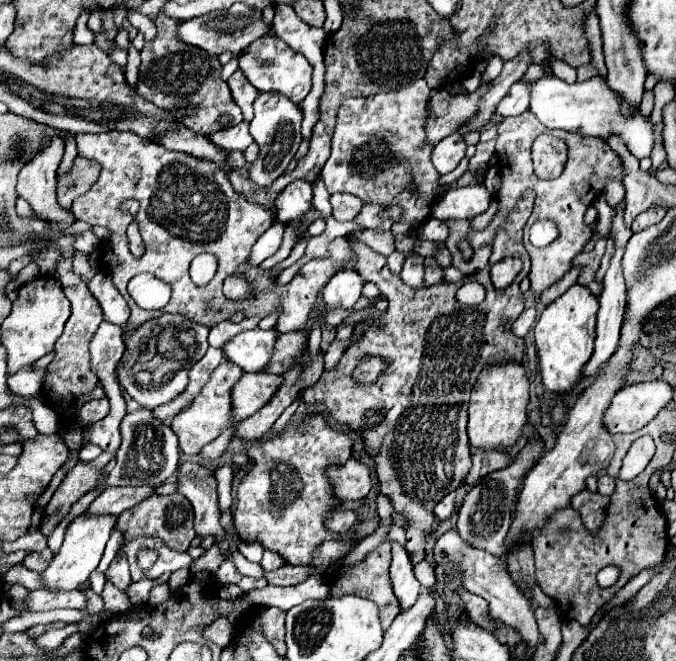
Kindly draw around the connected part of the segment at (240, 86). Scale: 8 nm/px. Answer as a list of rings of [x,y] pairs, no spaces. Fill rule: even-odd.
[[[240,69],[232,74],[227,84],[234,102],[242,109],[242,113],[244,113],[244,119],[252,121],[252,117],[254,117],[252,103],[258,97],[258,89],[252,89],[252,85],[248,85],[248,79],[246,79]]]

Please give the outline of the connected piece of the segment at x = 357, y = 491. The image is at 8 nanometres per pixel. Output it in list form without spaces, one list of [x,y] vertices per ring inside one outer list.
[[[348,459],[344,465],[330,467],[330,485],[336,497],[342,501],[364,499],[372,487],[370,471],[364,463]]]

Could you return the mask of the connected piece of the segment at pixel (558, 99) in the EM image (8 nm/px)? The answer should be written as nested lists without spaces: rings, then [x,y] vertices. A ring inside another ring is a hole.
[[[540,77],[538,81],[532,83],[530,89],[530,105],[528,111],[536,115],[536,119],[546,125],[548,129],[564,129],[572,133],[584,133],[592,137],[600,137],[608,141],[612,133],[620,135],[622,141],[626,141],[628,149],[632,155],[638,159],[650,157],[650,151],[654,147],[654,133],[652,133],[652,121],[642,119],[640,111],[634,113],[630,119],[624,119],[620,113],[620,103],[618,97],[608,89],[606,79],[602,77],[592,77],[584,83],[572,83],[568,85],[566,81],[558,77]]]

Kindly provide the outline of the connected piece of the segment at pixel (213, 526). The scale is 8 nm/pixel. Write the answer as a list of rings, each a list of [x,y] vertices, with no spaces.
[[[180,461],[176,485],[178,485],[178,493],[192,503],[196,517],[194,519],[196,533],[200,537],[216,535],[220,543],[224,539],[224,529],[220,525],[216,479],[212,471],[192,461]]]

